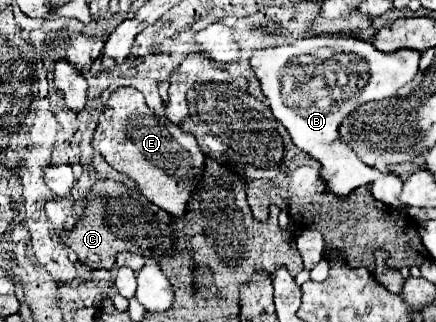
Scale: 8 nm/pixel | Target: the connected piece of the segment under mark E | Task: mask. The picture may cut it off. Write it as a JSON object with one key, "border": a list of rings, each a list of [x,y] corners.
{"border":[[[119,88],[111,94],[103,114],[97,120],[91,144],[109,166],[135,180],[137,188],[147,200],[151,200],[171,216],[185,214],[191,190],[203,176],[205,156],[197,146],[193,134],[183,132],[165,116],[149,112],[139,90]]]}

